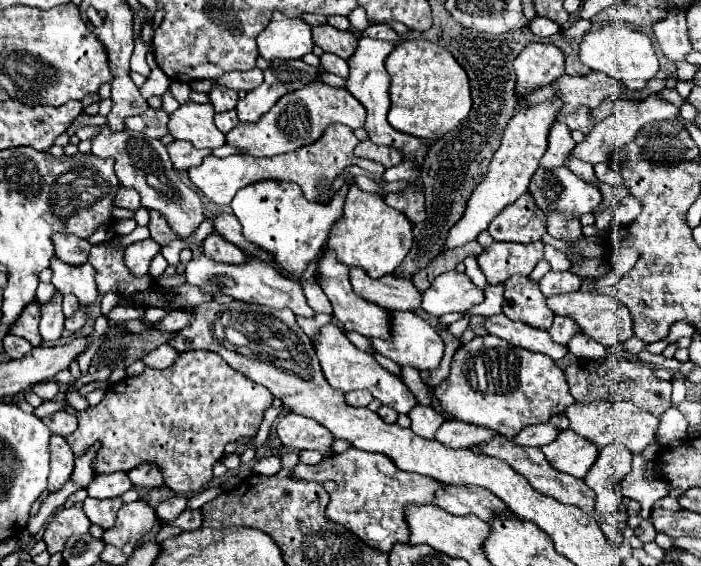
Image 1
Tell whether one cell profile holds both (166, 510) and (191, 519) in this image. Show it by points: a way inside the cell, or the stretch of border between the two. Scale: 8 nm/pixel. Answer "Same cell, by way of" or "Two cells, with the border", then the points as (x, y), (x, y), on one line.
Two cells, with the border (171, 523), (175, 519), (177, 519), (177, 517), (181, 515), (183, 511), (186, 511), (187, 509)

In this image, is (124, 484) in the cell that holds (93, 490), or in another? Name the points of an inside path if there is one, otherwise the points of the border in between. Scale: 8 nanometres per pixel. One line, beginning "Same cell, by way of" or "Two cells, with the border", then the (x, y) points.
Same cell, by way of (116, 490)

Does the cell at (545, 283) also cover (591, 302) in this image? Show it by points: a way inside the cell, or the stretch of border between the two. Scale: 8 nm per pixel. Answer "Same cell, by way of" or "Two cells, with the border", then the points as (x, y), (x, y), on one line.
Two cells, with the border (546, 297), (555, 296), (558, 294), (565, 294), (568, 292), (575, 292), (576, 290), (582, 288)

